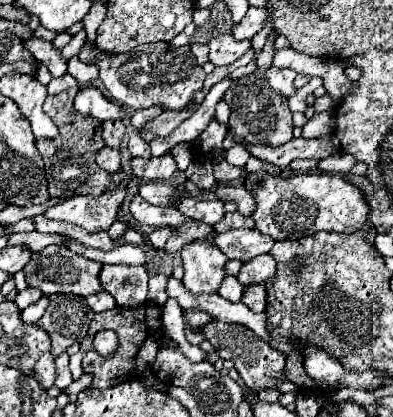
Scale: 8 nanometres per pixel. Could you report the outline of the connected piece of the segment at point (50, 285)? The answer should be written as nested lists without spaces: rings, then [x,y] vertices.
[[[48,246],[38,254],[32,254],[30,262],[24,266],[26,280],[30,286],[40,288],[44,294],[76,294],[76,296],[92,296],[106,292],[102,290],[102,284],[98,280],[98,272],[102,270],[100,262],[86,260],[68,248],[58,248],[58,246]]]

